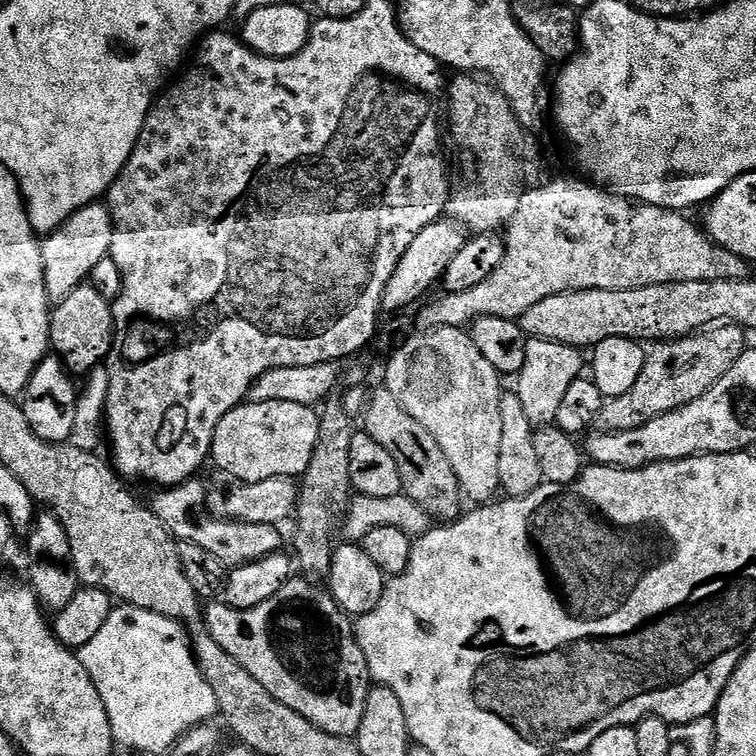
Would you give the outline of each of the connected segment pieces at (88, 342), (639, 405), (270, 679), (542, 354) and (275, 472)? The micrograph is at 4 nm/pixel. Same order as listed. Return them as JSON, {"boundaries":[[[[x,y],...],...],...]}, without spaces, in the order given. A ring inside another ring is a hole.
{"boundaries":[[[[91,283],[79,284],[65,300],[52,308],[50,322],[50,348],[68,367],[73,377],[84,378],[95,373],[96,368],[107,361],[116,337],[116,323],[112,317],[112,305]]],[[[722,324],[678,340],[659,341],[645,355],[642,374],[624,395],[609,397],[593,427],[602,433],[634,430],[670,410],[696,401],[726,374],[746,348],[745,329]]],[[[308,578],[285,582],[262,606],[235,608],[212,602],[203,613],[206,630],[282,706],[290,706],[326,734],[355,737],[362,726],[370,687],[366,654],[356,641],[353,621],[334,602],[327,587]]],[[[529,339],[526,346],[526,362],[514,380],[514,391],[522,398],[526,418],[530,418],[533,429],[555,425],[558,409],[564,396],[575,380],[581,379],[586,368],[586,356],[581,349],[549,340]]],[[[245,402],[226,414],[216,427],[212,439],[211,463],[217,464],[225,473],[225,477],[241,480],[247,484],[266,482],[270,478],[287,476],[303,477],[310,466],[314,448],[318,445],[319,422],[321,413],[313,406],[302,406],[298,402]]]]}

